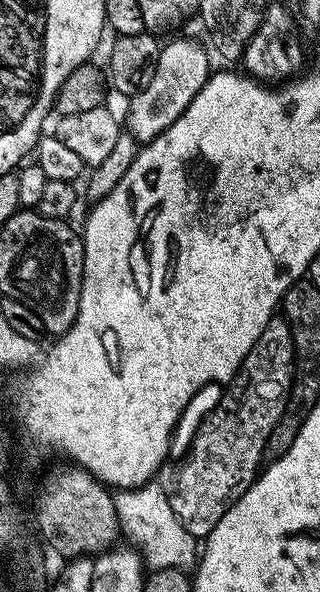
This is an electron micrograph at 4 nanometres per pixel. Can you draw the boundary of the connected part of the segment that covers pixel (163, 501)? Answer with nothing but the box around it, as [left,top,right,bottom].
[114,484,199,570]

